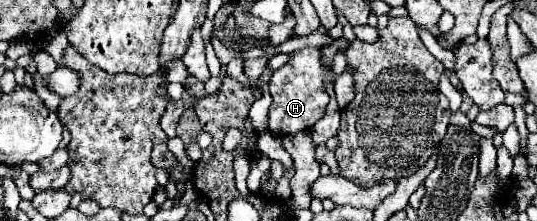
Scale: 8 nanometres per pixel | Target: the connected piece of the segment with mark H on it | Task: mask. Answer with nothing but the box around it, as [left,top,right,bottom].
[267,48,335,138]

